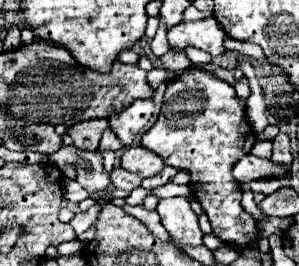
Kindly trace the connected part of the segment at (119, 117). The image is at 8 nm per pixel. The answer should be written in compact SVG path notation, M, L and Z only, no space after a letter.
M136 100L124 112L112 114L110 128L120 138L120 142L124 146L128 146L128 144L132 144L134 136L148 124L152 112L154 112L154 102L152 100Z

